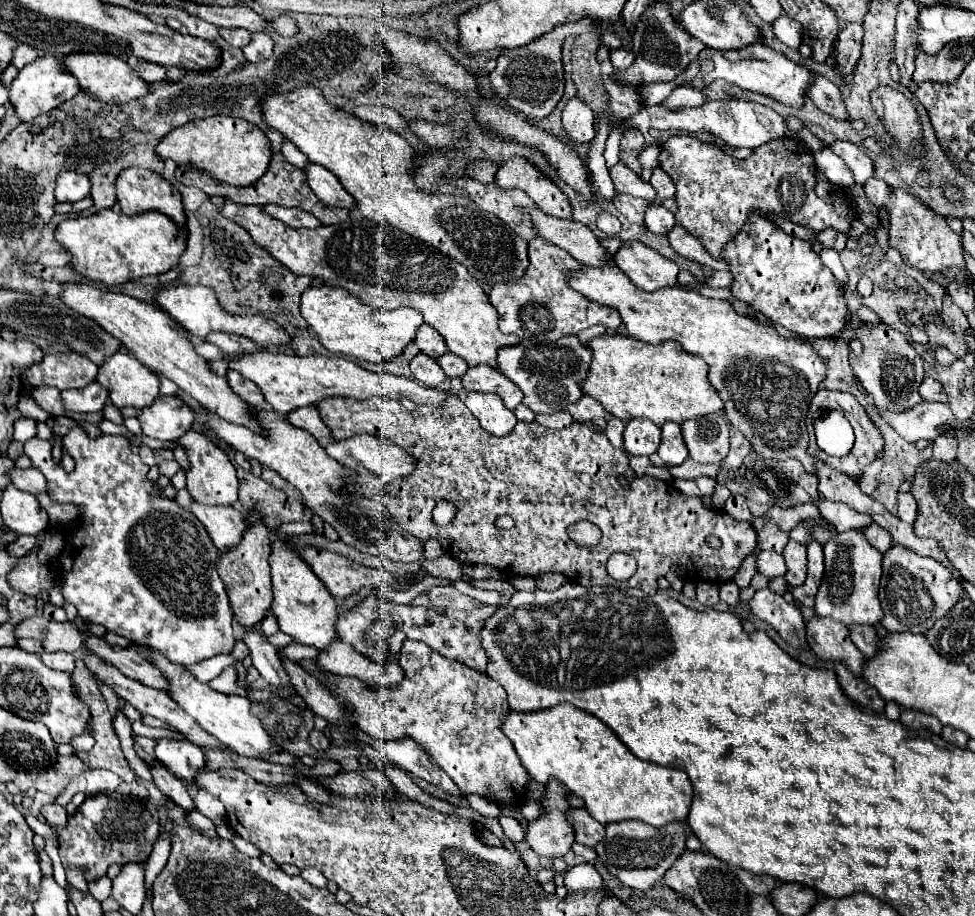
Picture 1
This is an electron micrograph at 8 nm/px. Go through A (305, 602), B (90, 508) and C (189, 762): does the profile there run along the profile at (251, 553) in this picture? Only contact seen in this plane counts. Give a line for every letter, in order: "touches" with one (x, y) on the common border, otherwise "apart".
A: touches (270, 576)
B: touches (225, 589)
C: apart

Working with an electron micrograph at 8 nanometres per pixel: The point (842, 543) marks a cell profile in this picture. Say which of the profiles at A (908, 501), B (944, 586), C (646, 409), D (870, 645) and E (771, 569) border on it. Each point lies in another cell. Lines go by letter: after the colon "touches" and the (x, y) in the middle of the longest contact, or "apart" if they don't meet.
A: apart
B: touches (878, 589)
C: apart
D: touches (862, 624)
E: apart

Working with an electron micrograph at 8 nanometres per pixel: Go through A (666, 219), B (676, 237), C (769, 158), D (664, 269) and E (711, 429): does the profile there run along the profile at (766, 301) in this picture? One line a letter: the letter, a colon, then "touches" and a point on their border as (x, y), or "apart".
A: apart
B: touches (726, 263)
C: touches (742, 229)
D: apart
E: apart

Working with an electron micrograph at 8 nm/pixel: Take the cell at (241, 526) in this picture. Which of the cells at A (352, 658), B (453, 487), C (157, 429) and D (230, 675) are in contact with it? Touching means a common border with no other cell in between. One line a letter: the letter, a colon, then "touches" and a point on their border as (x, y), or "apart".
A: apart
B: apart
C: apart
D: apart

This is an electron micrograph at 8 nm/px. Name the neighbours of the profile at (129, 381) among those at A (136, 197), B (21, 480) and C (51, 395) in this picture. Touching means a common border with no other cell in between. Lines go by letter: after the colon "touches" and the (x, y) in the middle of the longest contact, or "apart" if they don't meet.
A: apart
B: apart
C: apart

